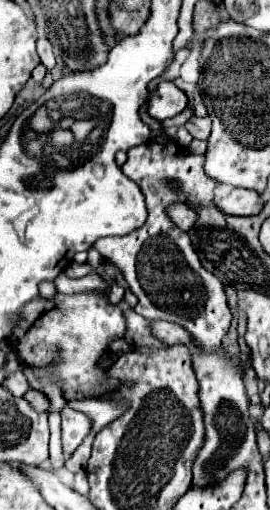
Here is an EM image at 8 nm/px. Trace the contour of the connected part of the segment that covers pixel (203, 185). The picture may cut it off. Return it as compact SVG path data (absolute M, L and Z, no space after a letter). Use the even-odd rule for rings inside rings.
M174 139L164 145L148 141L132 147L122 171L142 189L148 205L148 219L134 233L98 239L94 247L100 251L104 263L114 265L122 273L138 297L138 305L134 307L136 313L146 319L164 319L186 327L186 331L194 335L194 343L198 343L198 353L204 355L220 349L222 337L230 329L232 313L220 279L204 269L190 237L174 227L174 221L166 215L166 207L170 207L170 203L184 203L190 207L206 207L212 203L216 183L204 173L202 165L204 155L190 153Z

